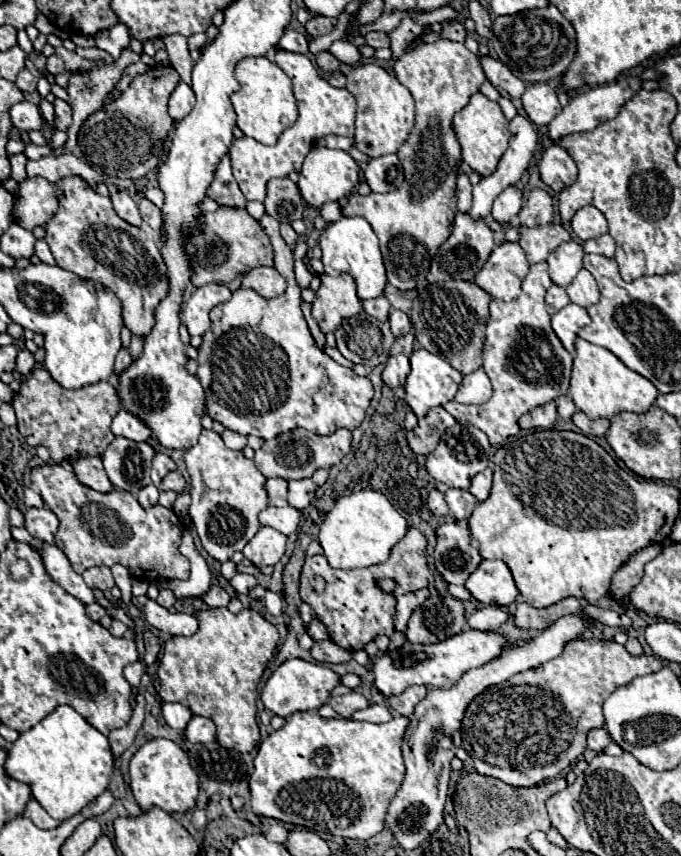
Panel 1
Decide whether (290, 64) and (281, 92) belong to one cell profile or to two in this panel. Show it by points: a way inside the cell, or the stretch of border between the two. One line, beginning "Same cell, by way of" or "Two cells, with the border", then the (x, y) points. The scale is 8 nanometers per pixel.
Two cells, with the border (245, 136), (252, 137), (252, 139), (259, 141), (261, 144), (272, 146), (278, 142), (280, 135), (297, 121), (299, 111), (291, 79), (271, 58)

